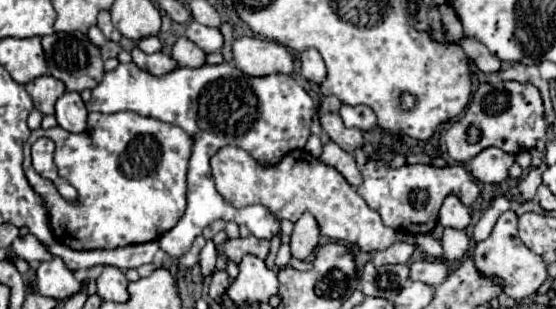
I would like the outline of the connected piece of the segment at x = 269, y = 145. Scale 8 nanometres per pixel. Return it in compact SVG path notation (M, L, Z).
M134 62L130 64L118 64L118 68L110 70L104 74L102 84L98 84L92 90L92 98L86 102L86 108L92 112L102 112L102 114L114 114L122 110L132 110L140 116L150 116L162 122L170 122L180 126L190 138L192 138L192 156L188 164L188 190L186 190L186 212L180 216L176 226L162 234L158 238L160 248L168 252L170 256L180 258L190 244L194 242L196 236L202 234L202 230L212 222L212 220L224 220L230 222L234 220L236 224L244 224L254 236L270 240L274 232L278 232L280 222L264 208L264 206L244 206L244 208L234 208L230 206L216 190L214 180L210 176L210 158L226 144L234 144L242 150L246 150L254 160L262 166L272 166L280 162L288 152L292 150L302 150L310 138L310 122L314 114L314 102L306 94L306 90L294 80L292 74L268 74L268 76L248 76L242 74L236 66L230 66L228 62L222 64L202 64L198 68L188 68L188 66L178 66L170 74L164 76L152 76L150 72L138 68Z

